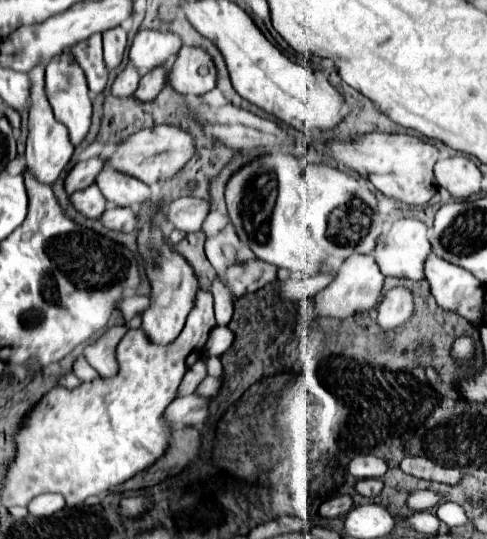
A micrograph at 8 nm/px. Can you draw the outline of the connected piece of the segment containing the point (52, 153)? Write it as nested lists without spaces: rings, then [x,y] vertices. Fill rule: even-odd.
[[[38,66],[34,74],[28,74],[32,82],[32,94],[30,94],[30,118],[28,118],[28,140],[26,140],[26,172],[30,172],[38,182],[46,186],[54,186],[54,182],[60,178],[64,168],[74,156],[74,146],[70,146],[68,130],[60,122],[56,122],[50,104],[44,94],[44,66]]]

